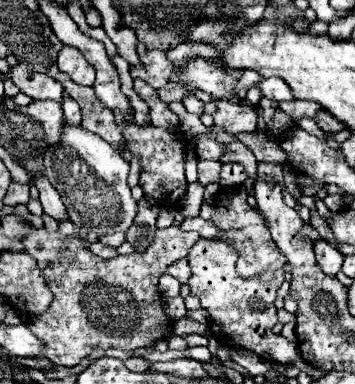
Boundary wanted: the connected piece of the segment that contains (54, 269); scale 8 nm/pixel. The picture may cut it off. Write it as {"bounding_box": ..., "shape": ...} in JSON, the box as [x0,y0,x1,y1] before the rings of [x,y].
{"bounding_box":[24,225,200,367],"shape":[[[172,225],[166,229],[158,229],[152,245],[144,253],[130,253],[130,255],[118,255],[114,259],[100,259],[90,249],[88,243],[80,241],[78,235],[64,237],[58,233],[48,233],[42,229],[32,229],[32,235],[24,239],[26,253],[30,253],[36,261],[40,271],[44,273],[44,281],[48,289],[52,291],[54,299],[46,313],[36,317],[34,323],[28,323],[28,329],[44,343],[46,351],[44,355],[58,365],[64,367],[76,367],[84,357],[88,357],[94,349],[138,349],[138,347],[150,347],[158,339],[166,339],[172,335],[172,323],[164,313],[161,295],[158,291],[159,278],[166,273],[168,266],[174,262],[186,258],[193,245],[200,239],[198,233],[184,233],[180,227]]]}

